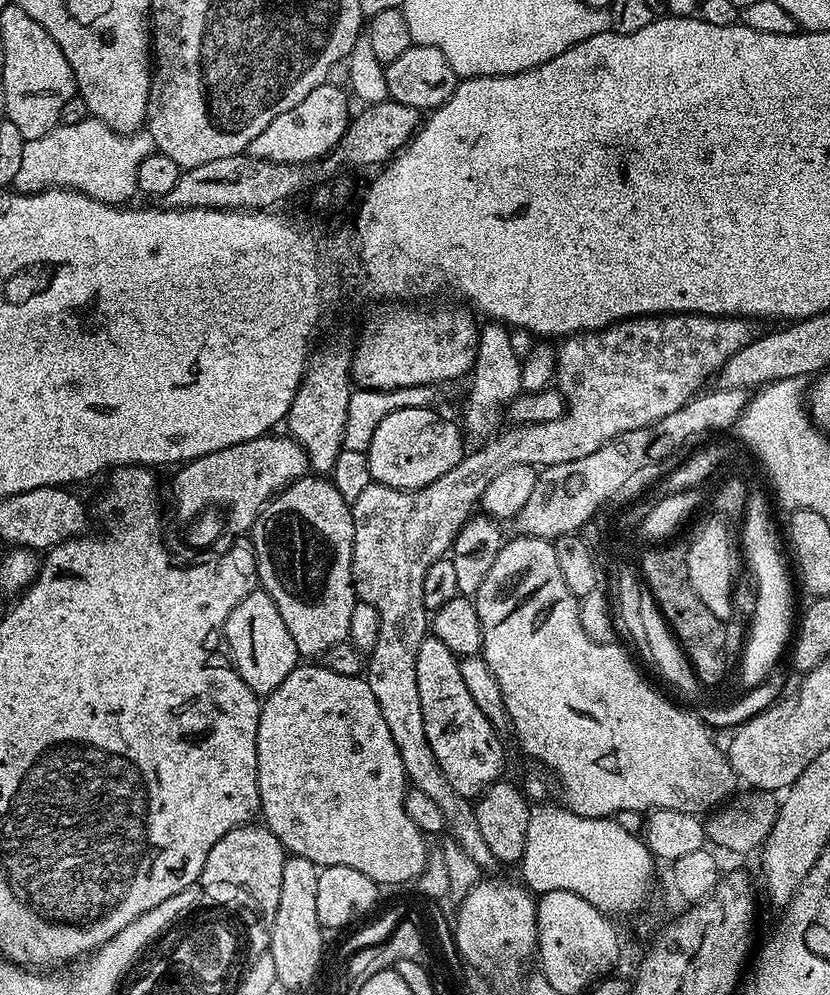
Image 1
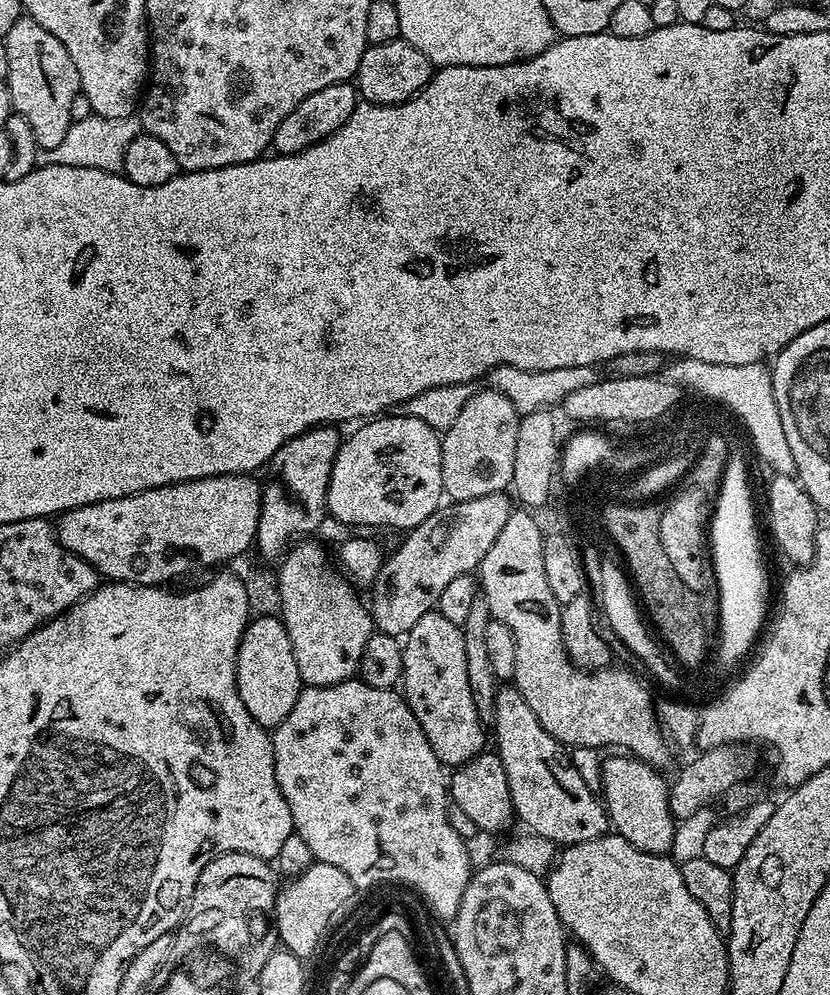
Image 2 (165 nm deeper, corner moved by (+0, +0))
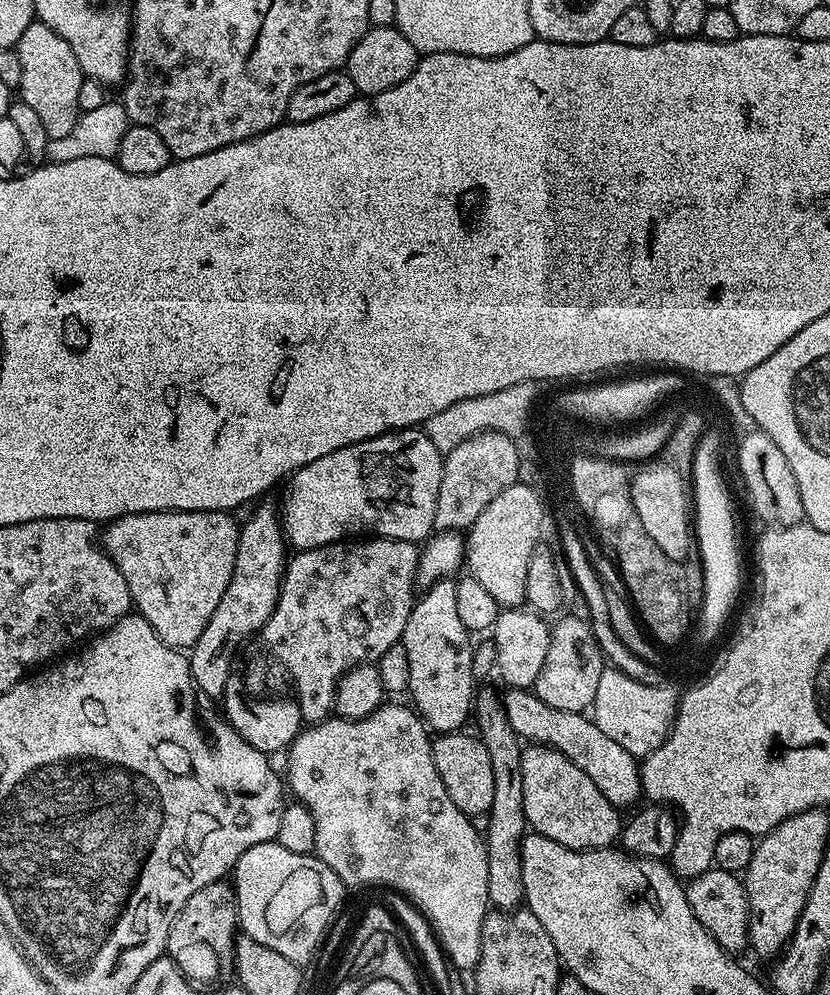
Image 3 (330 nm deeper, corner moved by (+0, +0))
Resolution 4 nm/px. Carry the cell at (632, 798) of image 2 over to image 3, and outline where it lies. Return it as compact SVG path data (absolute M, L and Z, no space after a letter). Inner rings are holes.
M513 688L505 693L502 696L505 718L509 720L517 738L532 746L558 749L563 756L570 758L570 762L574 762L574 766L578 766L578 770L587 774L590 782L594 782L594 786L598 786L598 790L602 790L602 794L606 794L606 798L617 809L624 810L627 804L641 799L638 760L608 738L592 718L582 712L554 710L546 706L546 702L539 700L532 690Z

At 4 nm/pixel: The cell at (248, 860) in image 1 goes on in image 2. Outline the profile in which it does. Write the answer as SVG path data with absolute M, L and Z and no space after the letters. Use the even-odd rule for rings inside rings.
M227 852L212 859L202 870L192 895L190 946L196 948L196 944L204 944L204 948L210 948L211 944L228 944L228 948L220 948L224 960L232 960L232 964L242 966L248 974L259 977L260 960L266 960L264 948L268 948L268 944L256 944L260 932L264 932L260 908L275 909L276 876L277 869L254 854Z

